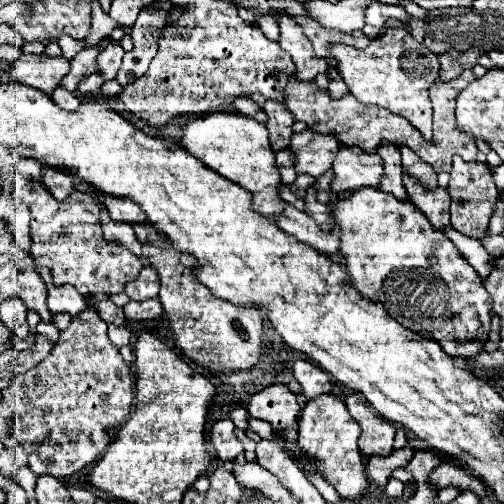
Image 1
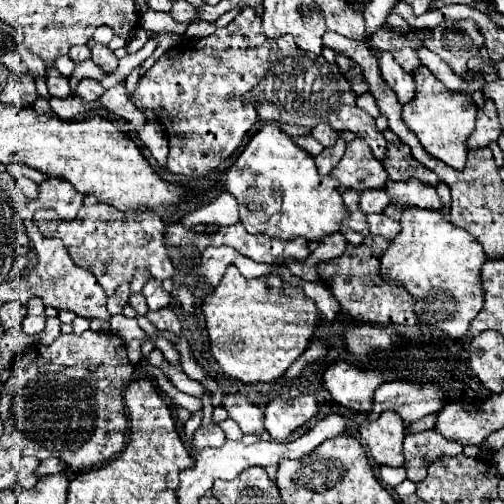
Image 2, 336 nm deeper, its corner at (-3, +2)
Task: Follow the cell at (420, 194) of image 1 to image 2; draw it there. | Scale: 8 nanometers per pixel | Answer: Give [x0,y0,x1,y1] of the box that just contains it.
[384,144,438,186]

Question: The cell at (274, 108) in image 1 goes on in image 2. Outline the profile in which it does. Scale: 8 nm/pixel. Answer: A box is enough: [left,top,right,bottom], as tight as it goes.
[310,124,338,146]

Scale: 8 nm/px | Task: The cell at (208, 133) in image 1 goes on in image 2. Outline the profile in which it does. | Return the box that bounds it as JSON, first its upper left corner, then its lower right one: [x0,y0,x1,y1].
[226,124,346,242]

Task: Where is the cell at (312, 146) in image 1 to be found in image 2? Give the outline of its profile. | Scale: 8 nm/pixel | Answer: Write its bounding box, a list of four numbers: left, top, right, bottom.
[330,138,388,192]

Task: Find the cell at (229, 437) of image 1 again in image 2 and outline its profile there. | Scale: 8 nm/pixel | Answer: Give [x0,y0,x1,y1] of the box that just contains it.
[194,424,226,448]

